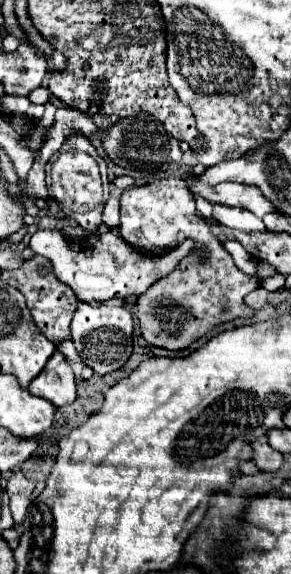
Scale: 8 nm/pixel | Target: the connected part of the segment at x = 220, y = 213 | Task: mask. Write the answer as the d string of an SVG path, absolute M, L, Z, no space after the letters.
M214 206L214 220L218 220L218 224L222 224L222 226L236 228L246 234L266 230L266 226L260 218L248 214L246 210L228 210L228 206Z

